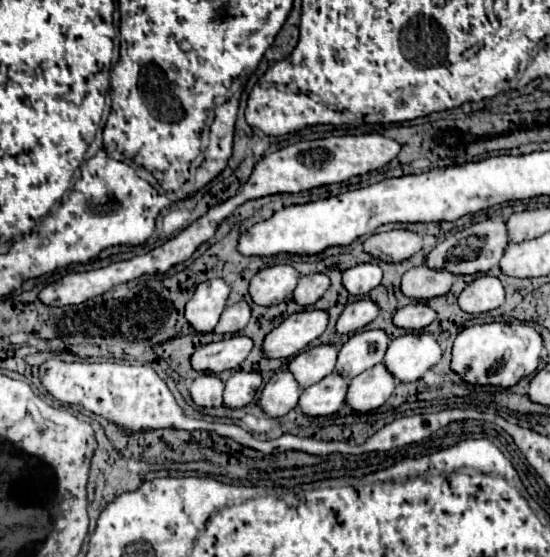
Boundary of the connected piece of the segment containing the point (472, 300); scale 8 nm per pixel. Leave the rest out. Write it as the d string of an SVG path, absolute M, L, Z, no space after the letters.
M482 274L460 292L458 304L468 314L482 314L482 312L490 312L502 306L504 296L506 296L506 290L502 282L494 276Z

